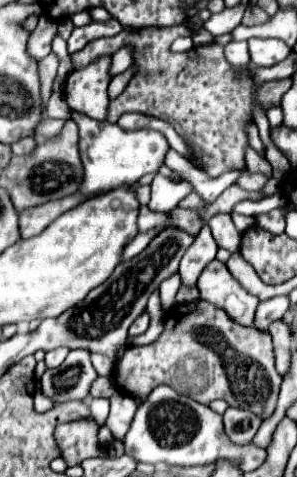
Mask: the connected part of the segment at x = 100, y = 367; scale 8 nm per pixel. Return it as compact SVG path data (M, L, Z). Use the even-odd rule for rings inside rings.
M93 353L93 367L95 367L95 371L101 375L101 377L107 377L107 375L111 375L113 373L113 363L111 363L111 359L107 359L107 357L103 357L103 355L97 355L97 353Z

